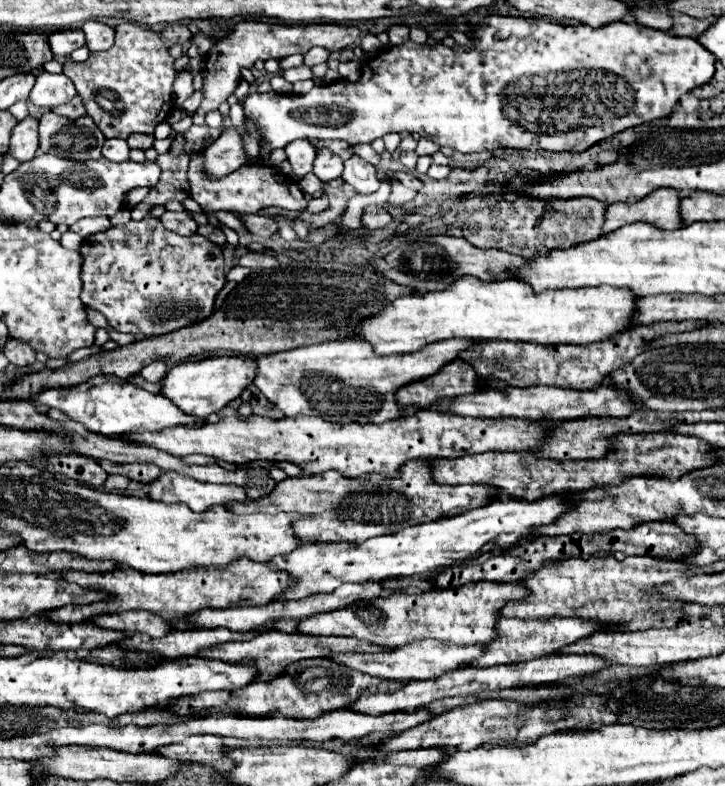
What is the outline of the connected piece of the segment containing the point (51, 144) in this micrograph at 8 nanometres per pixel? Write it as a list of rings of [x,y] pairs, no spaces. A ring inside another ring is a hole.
[[[45,112],[39,120],[39,136],[41,136],[41,144],[39,144],[41,152],[49,152],[49,154],[55,154],[55,156],[71,158],[71,160],[101,158],[101,146],[105,142],[103,132],[95,126],[91,116],[87,116],[87,114],[71,120],[71,118],[65,118],[65,116],[57,116],[55,112]]]

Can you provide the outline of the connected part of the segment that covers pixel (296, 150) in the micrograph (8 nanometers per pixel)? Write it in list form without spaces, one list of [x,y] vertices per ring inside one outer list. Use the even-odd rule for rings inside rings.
[[[295,140],[295,144],[289,144],[285,148],[285,152],[287,152],[287,160],[291,164],[291,178],[293,180],[305,178],[305,174],[311,172],[311,164],[317,154],[313,144],[309,140]]]

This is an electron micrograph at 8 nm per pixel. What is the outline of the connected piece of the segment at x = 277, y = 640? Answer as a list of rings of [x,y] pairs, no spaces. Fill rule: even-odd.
[[[263,632],[257,634],[249,642],[231,642],[231,644],[219,644],[219,648],[209,648],[207,652],[201,652],[199,656],[207,656],[213,660],[229,660],[229,662],[255,662],[259,668],[257,680],[273,680],[279,674],[287,670],[289,664],[305,660],[305,658],[329,658],[335,652],[381,652],[385,648],[371,644],[367,640],[357,638],[339,638],[339,636],[307,636],[307,634],[283,634],[283,632]]]

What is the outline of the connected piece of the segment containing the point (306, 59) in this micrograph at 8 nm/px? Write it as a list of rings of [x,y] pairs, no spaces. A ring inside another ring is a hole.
[[[311,48],[309,52],[303,54],[303,64],[309,66],[309,68],[313,68],[313,66],[325,62],[327,58],[329,58],[329,52],[325,48]]]

